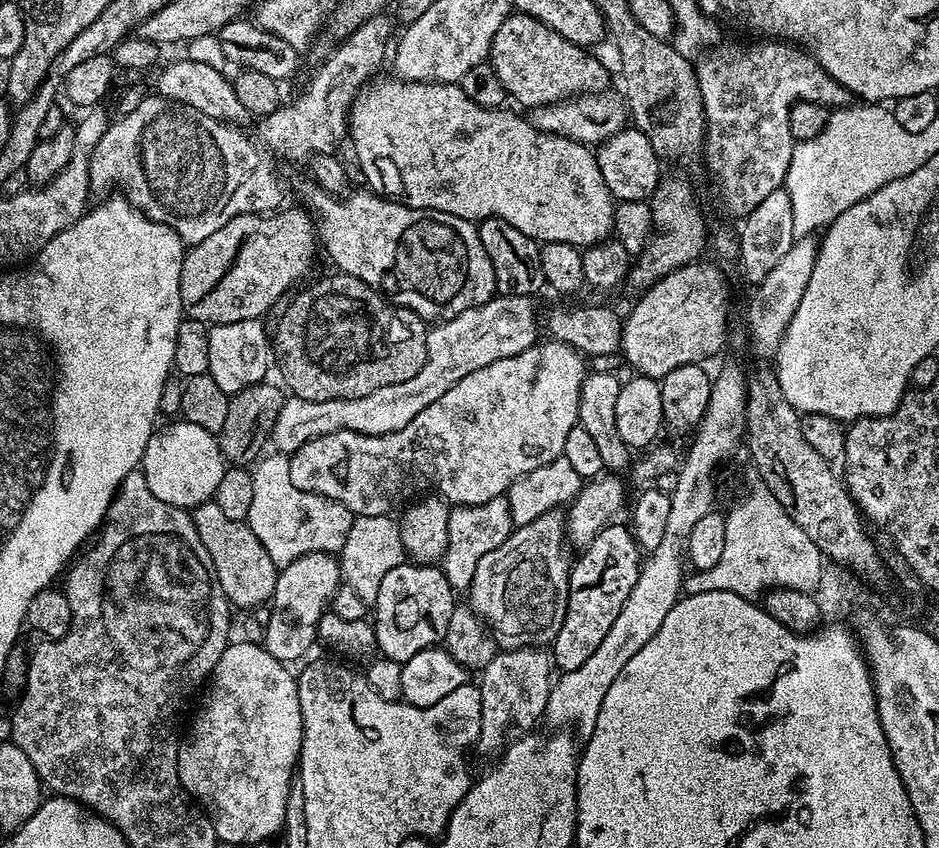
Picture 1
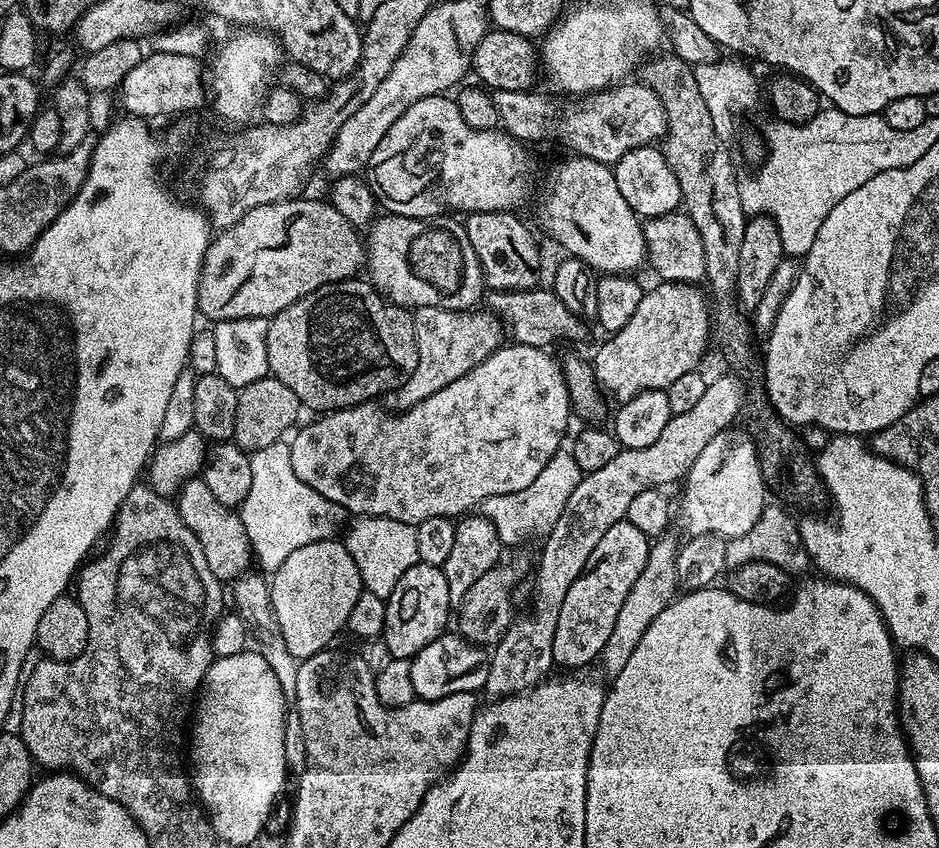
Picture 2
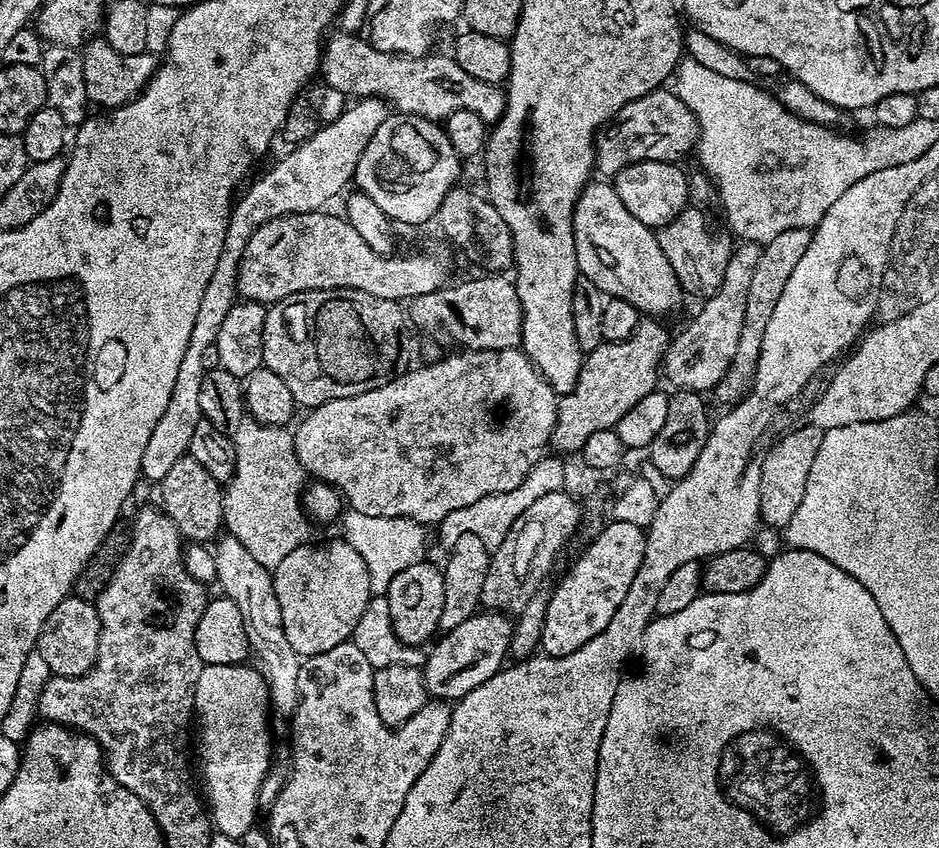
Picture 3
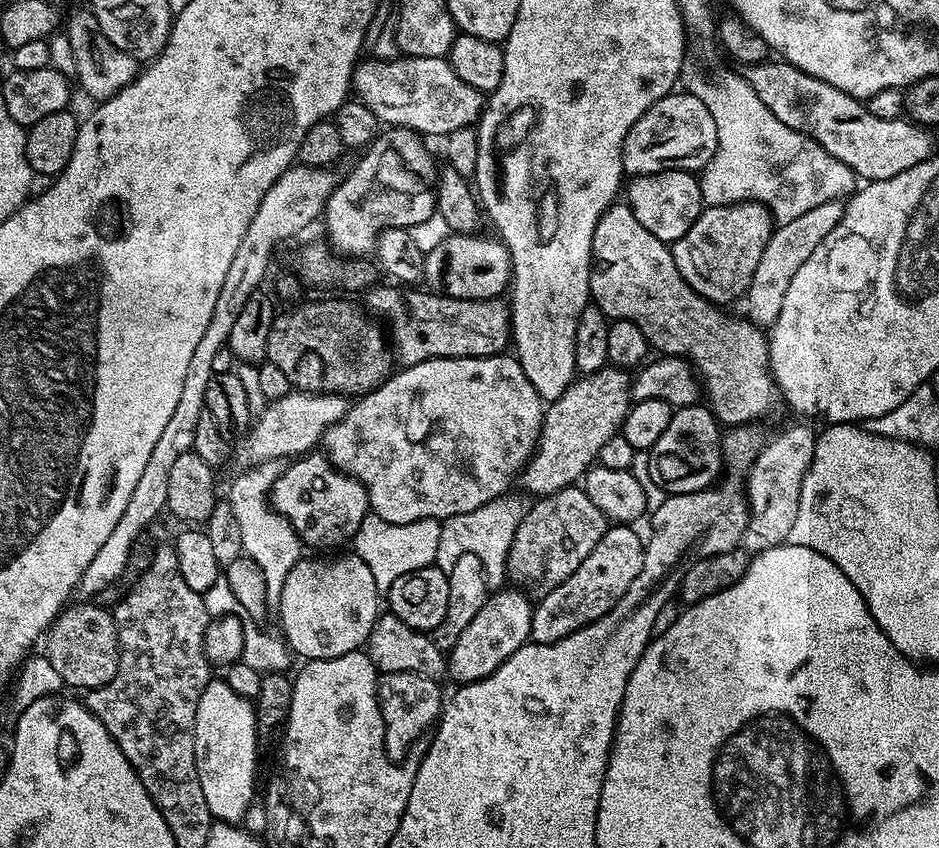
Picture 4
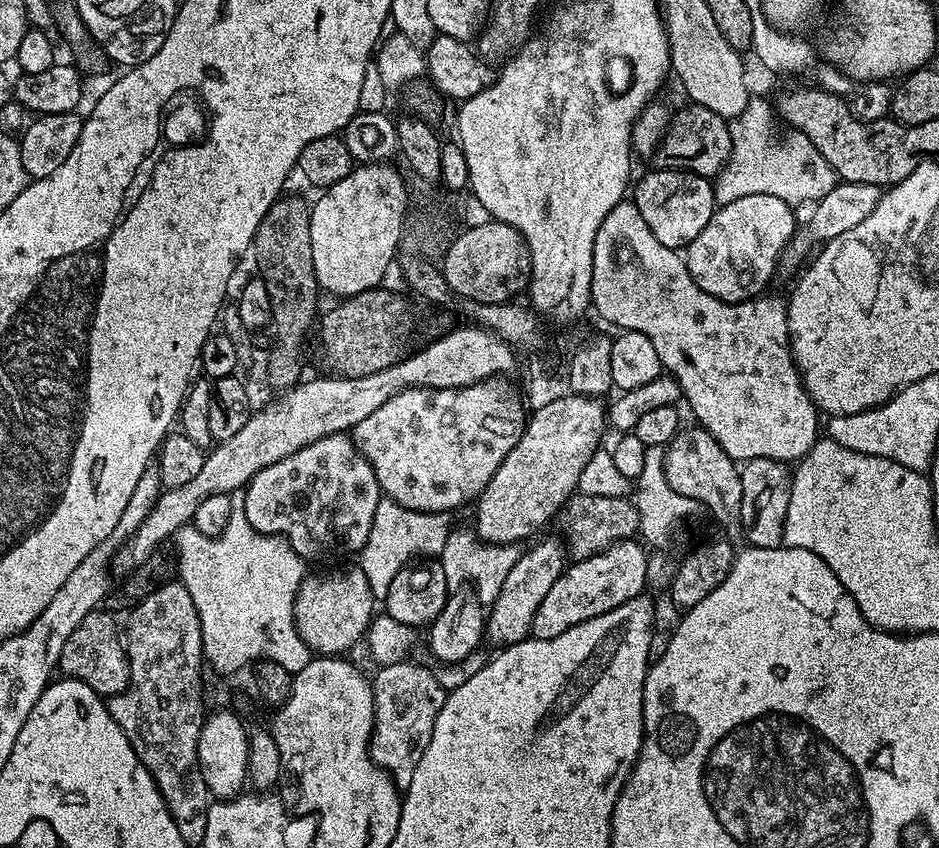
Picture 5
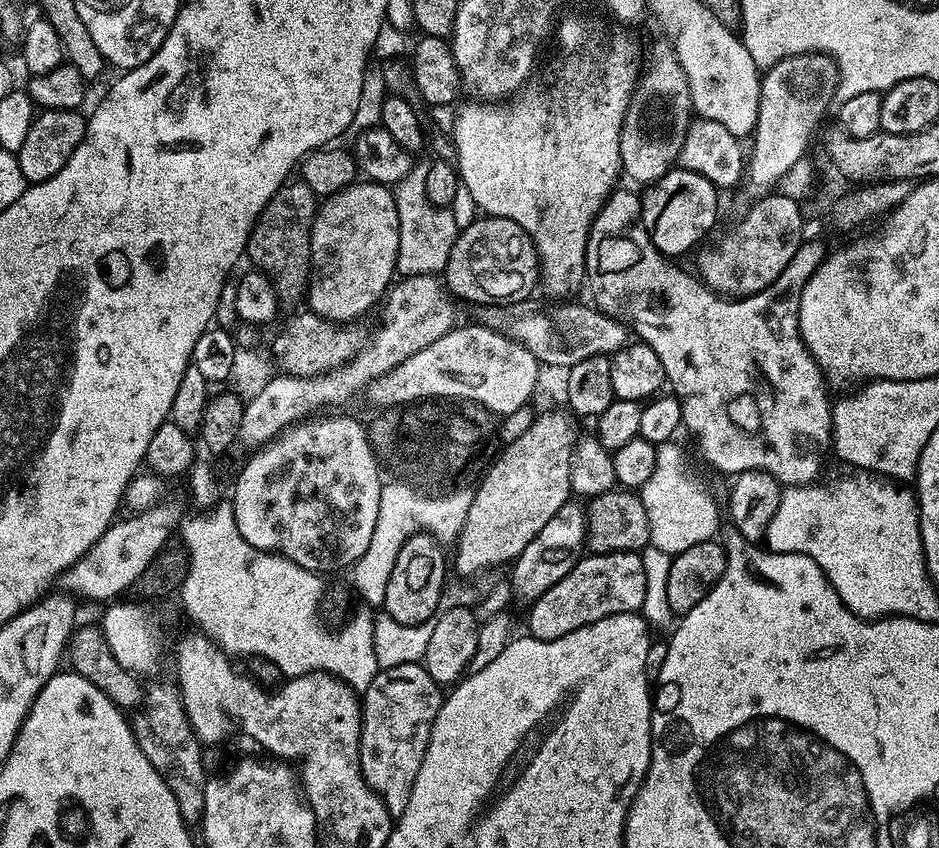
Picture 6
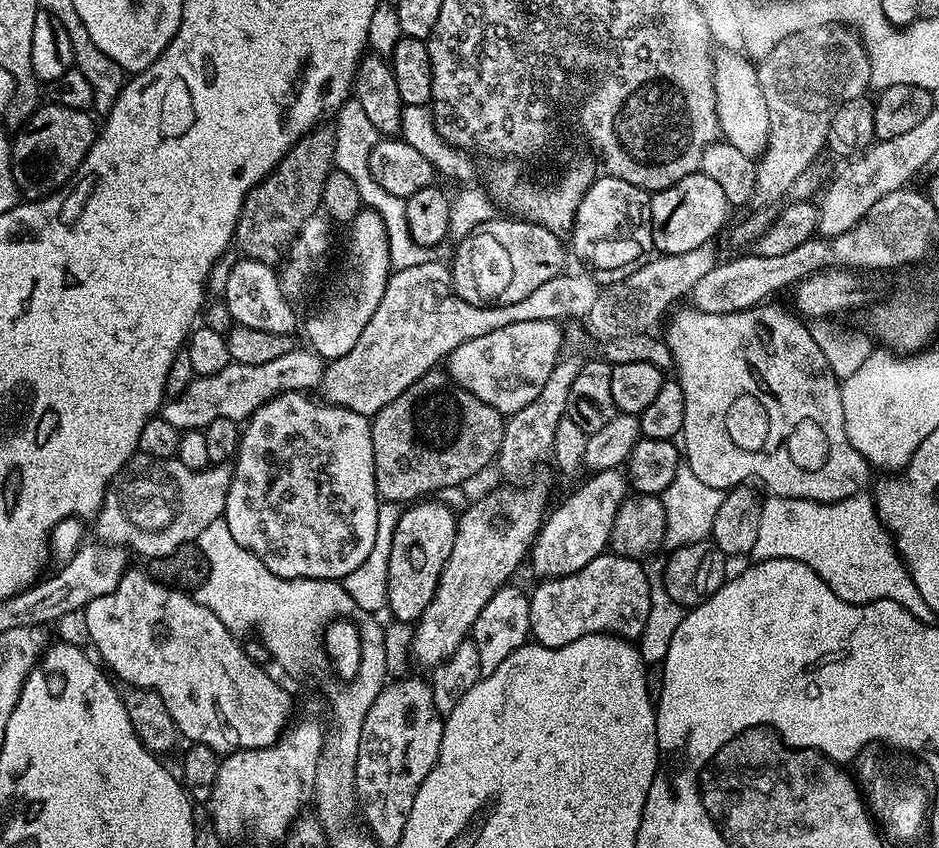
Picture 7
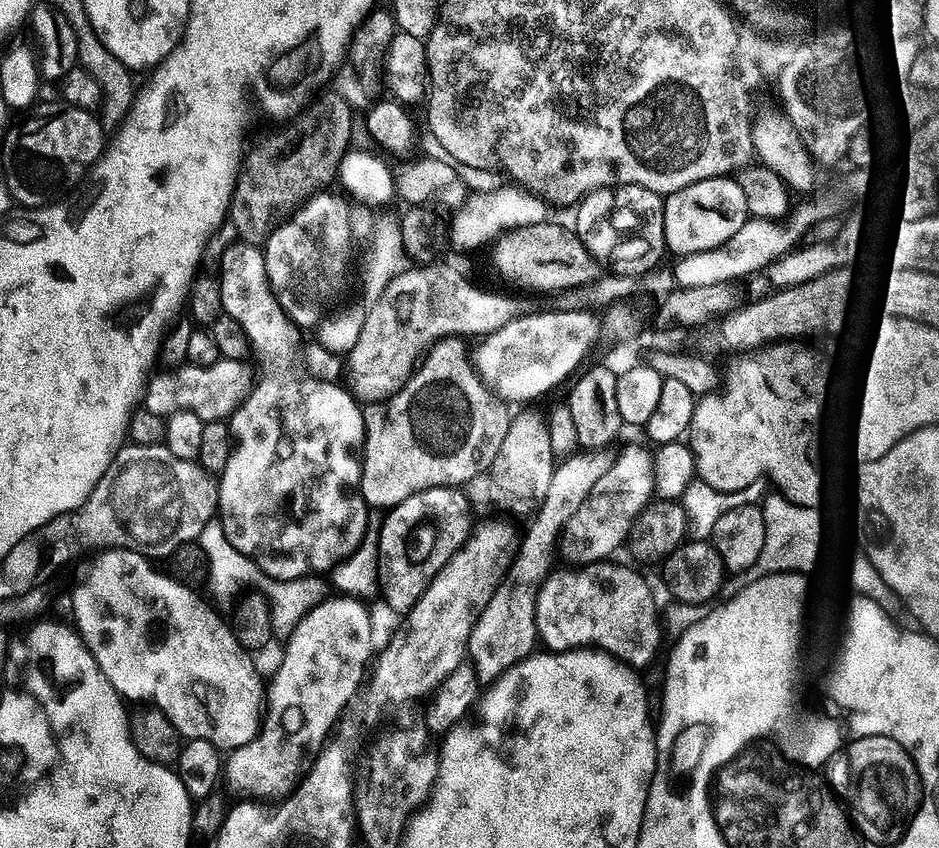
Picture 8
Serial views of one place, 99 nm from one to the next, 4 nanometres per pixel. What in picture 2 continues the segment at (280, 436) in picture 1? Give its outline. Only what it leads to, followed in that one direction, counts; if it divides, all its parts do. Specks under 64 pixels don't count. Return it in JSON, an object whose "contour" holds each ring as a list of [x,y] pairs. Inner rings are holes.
{"contour":[[[422,306],[412,312],[412,318],[417,332],[418,364],[410,374],[409,380],[391,393],[390,399],[400,410],[413,408],[418,402],[430,398],[430,394],[436,394],[438,390],[442,390],[442,386],[450,386],[454,378],[462,378],[462,374],[466,374],[475,364],[498,351],[506,340],[506,333],[500,321],[486,310],[451,312],[438,306]]]}

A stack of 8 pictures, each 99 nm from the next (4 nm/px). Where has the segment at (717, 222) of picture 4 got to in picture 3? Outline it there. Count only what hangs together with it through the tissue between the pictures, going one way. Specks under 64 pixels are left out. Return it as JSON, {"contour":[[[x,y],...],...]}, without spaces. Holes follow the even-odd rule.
{"contour":[[[695,206],[681,211],[678,218],[657,231],[657,236],[659,246],[679,280],[681,291],[689,297],[698,297],[698,300],[715,296],[725,274],[726,264],[732,256],[733,241],[729,237],[718,238],[710,232],[707,218]]]}

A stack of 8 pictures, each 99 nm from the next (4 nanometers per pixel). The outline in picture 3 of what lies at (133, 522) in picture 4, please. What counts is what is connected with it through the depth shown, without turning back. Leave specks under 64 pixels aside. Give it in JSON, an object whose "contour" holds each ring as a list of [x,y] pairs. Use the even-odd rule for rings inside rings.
{"contour":[[[360,98],[353,104],[356,105],[353,108],[351,105],[333,124],[324,124],[308,140],[297,143],[294,147],[296,149],[285,160],[278,161],[260,182],[249,188],[245,196],[243,193],[235,201],[232,217],[228,220],[224,249],[198,306],[194,330],[190,330],[190,342],[186,342],[186,354],[182,354],[182,366],[178,366],[178,378],[174,378],[174,390],[170,390],[170,402],[166,402],[166,410],[162,410],[162,418],[158,418],[154,434],[150,434],[150,442],[146,442],[146,450],[142,450],[140,475],[145,481],[148,479],[159,482],[166,478],[174,462],[188,455],[190,438],[194,438],[194,430],[198,430],[202,422],[198,401],[205,373],[206,350],[216,347],[222,322],[225,321],[226,314],[230,314],[232,305],[237,303],[238,269],[252,236],[263,224],[270,223],[279,216],[327,209],[328,203],[347,184],[353,183],[356,167],[365,159],[364,151],[367,150],[368,143],[375,138],[376,131],[383,126],[384,119],[390,113],[389,105],[375,98]]]}

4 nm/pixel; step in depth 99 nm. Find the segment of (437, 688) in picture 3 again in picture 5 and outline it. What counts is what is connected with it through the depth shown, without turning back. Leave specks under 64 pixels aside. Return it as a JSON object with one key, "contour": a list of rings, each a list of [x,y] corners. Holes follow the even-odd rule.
{"contour":[[[563,539],[544,540],[532,549],[521,551],[520,557],[511,567],[506,582],[498,593],[498,598],[490,606],[486,616],[486,640],[490,645],[496,644],[497,649],[508,648],[529,639],[534,622],[534,614],[538,606],[542,606],[542,598],[550,594],[550,586],[558,582],[566,567],[566,544]],[[565,556],[565,560],[564,560]]]}

